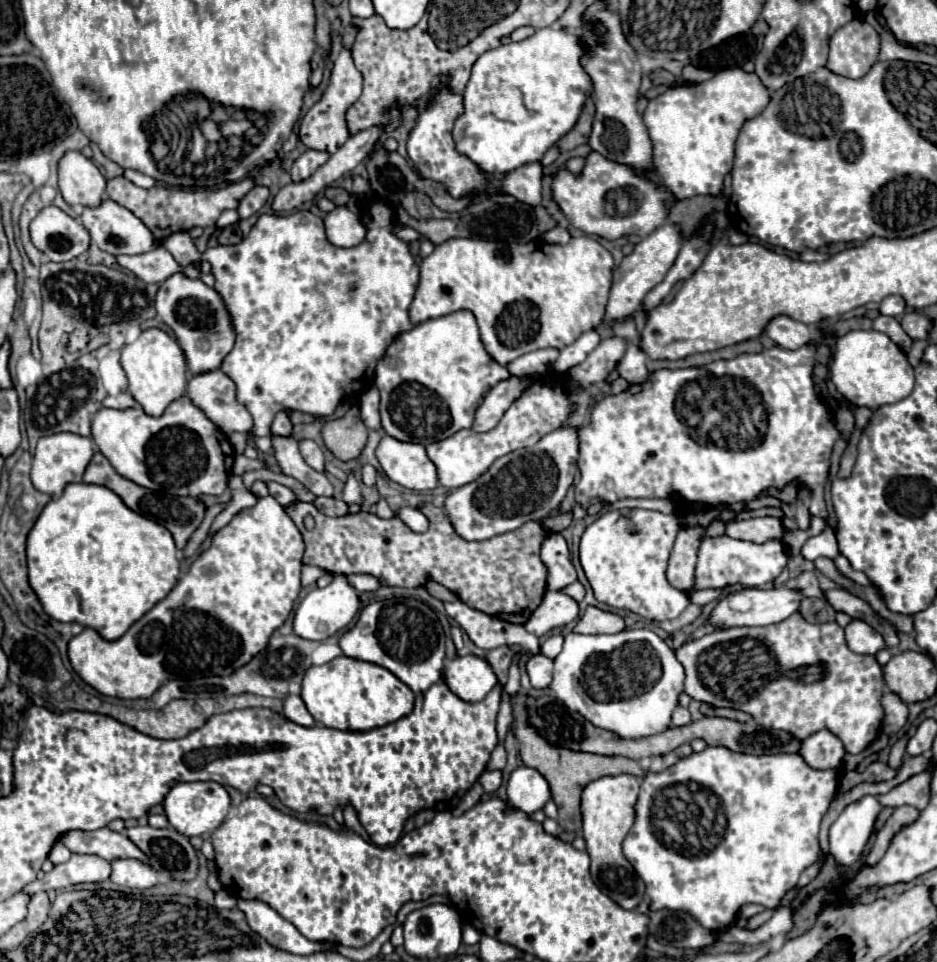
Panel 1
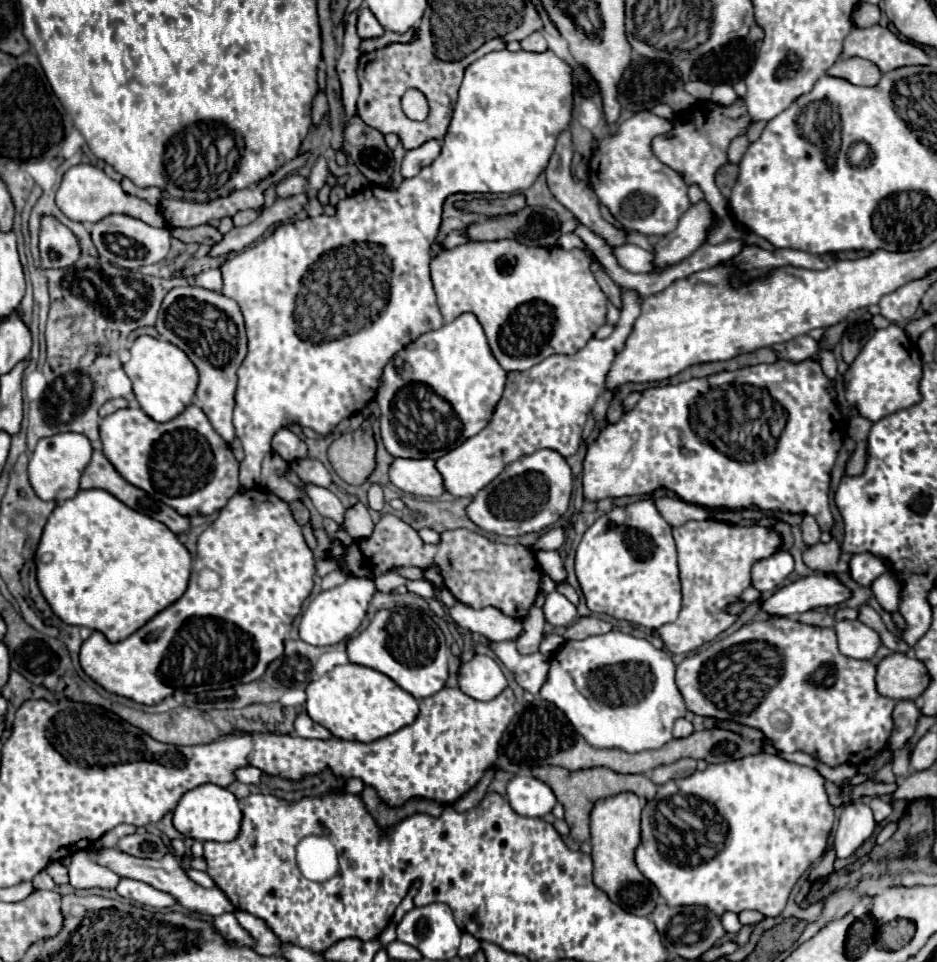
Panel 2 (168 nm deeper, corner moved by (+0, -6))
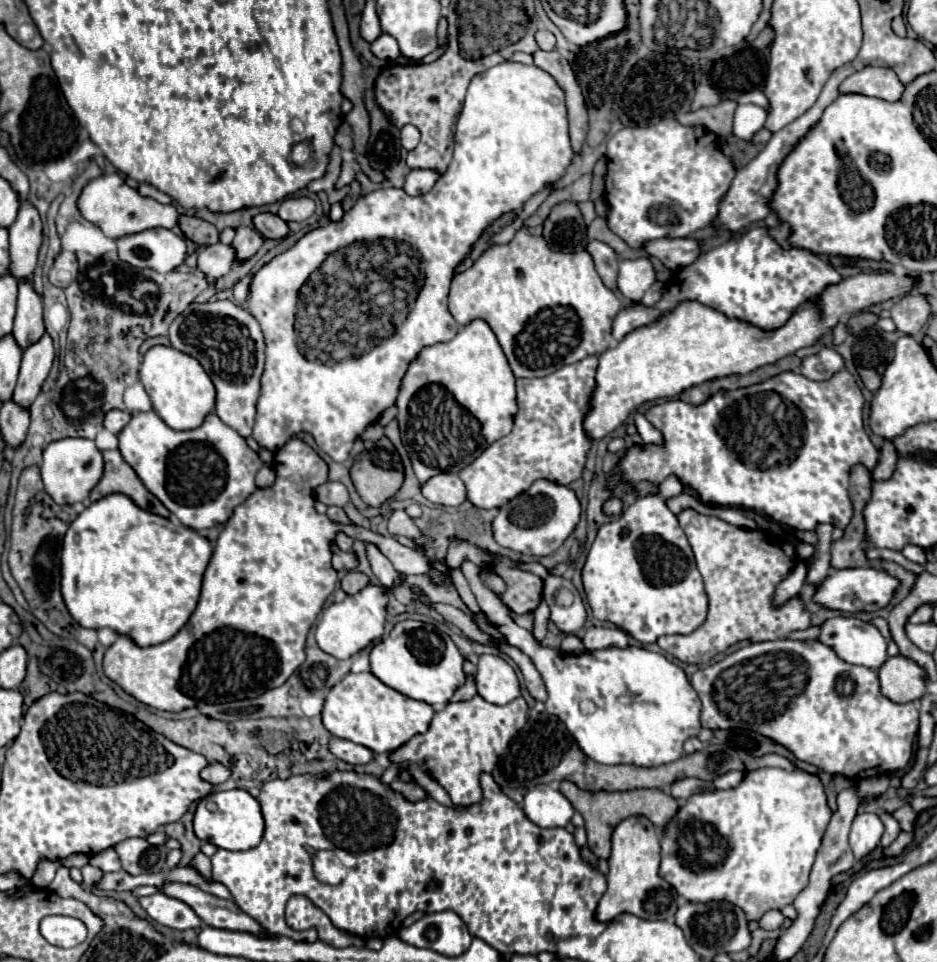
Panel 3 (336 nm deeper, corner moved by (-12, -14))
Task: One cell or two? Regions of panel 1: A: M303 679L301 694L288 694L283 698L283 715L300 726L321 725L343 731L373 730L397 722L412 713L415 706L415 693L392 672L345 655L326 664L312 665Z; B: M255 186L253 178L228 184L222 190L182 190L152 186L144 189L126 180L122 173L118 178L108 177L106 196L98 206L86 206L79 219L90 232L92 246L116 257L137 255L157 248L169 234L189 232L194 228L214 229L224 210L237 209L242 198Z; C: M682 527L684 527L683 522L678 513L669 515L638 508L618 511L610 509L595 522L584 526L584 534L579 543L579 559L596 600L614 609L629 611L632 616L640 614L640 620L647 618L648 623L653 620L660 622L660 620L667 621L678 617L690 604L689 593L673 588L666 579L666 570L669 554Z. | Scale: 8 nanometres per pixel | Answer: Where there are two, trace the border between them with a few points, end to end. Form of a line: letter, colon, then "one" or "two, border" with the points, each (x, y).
A: two, border (299, 694), (305, 708), (317, 724)
B: two, border (106, 196), (127, 207), (159, 243)
C: one

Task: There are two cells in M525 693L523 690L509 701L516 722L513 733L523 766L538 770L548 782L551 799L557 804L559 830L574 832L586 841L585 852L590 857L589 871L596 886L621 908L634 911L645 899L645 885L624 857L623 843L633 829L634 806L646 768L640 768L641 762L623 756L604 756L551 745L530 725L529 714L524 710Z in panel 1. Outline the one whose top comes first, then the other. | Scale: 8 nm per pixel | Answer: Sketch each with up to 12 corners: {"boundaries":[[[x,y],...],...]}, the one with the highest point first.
{"boundaries":[[[510,698],[523,766],[538,770],[560,831],[580,835],[581,793],[600,777],[644,777],[641,762],[561,748]],[[641,777],[581,793],[580,836],[596,886],[634,911],[645,885],[624,857]]]}

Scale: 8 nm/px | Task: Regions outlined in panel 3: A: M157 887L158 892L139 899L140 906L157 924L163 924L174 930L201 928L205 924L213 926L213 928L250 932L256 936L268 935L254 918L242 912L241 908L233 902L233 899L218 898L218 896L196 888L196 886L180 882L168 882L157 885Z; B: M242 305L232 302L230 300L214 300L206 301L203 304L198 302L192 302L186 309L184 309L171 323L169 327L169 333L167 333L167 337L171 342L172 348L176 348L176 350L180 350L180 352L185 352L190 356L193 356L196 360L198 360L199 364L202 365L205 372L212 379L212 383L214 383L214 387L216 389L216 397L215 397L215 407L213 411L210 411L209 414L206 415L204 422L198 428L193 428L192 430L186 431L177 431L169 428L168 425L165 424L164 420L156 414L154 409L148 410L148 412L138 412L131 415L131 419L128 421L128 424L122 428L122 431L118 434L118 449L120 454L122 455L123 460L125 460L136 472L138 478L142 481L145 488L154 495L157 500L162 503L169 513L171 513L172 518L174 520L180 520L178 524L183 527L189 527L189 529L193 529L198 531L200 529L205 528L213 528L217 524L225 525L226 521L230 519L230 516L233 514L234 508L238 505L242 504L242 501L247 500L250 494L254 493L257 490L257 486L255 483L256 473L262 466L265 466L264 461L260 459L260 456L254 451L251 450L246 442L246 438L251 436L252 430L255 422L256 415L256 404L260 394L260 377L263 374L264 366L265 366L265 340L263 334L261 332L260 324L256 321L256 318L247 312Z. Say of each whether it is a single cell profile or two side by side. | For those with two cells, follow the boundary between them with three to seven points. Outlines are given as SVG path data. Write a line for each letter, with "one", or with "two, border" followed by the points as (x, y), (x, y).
A: two, border (158, 891), (162, 891), (176, 899), (181, 899), (204, 923)
B: two, border (213, 410), (227, 425), (245, 439)

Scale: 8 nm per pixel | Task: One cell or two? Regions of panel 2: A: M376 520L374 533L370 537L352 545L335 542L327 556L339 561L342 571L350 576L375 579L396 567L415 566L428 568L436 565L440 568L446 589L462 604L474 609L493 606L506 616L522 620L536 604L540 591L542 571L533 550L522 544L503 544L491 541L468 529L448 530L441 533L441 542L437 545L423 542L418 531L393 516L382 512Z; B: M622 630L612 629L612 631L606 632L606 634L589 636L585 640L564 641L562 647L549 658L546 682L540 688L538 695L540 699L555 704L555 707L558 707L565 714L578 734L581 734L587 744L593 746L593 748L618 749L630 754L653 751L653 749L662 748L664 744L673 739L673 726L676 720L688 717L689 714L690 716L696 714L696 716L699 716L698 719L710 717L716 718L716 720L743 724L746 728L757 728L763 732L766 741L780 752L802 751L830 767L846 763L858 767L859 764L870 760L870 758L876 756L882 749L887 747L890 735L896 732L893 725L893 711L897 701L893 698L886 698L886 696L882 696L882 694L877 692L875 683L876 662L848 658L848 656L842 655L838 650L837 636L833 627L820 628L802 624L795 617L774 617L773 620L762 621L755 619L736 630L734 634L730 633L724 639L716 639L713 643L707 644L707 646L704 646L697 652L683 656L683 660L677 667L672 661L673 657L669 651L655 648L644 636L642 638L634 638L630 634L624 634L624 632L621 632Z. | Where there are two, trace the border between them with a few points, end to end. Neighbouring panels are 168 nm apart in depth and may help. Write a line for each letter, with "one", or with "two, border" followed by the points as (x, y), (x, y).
A: one
B: two, border (676, 667), (674, 681), (682, 696), (688, 714)

